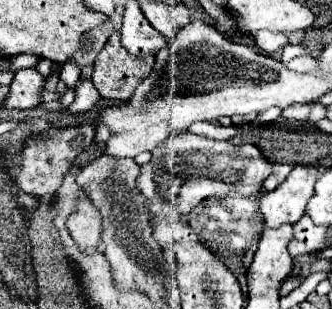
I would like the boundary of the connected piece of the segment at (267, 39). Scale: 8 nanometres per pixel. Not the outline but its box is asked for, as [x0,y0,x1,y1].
[253,29,289,53]

